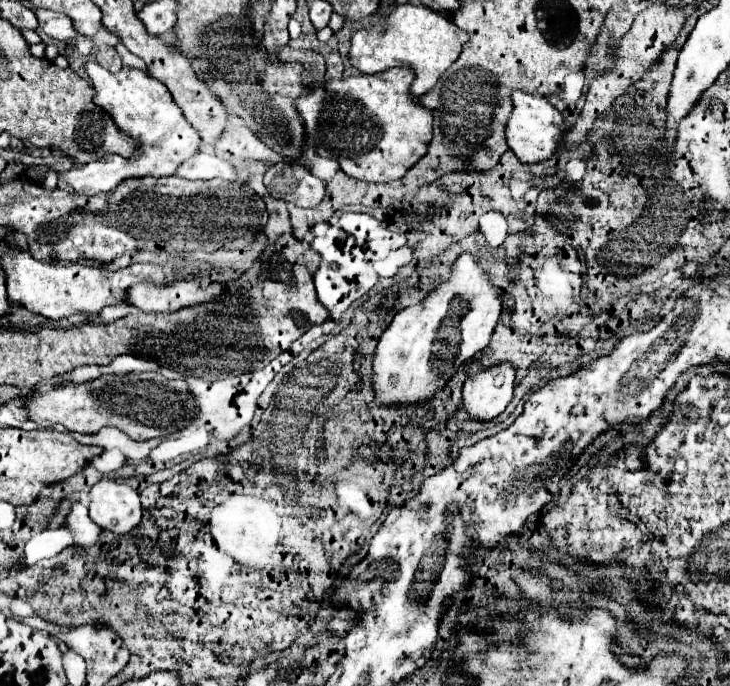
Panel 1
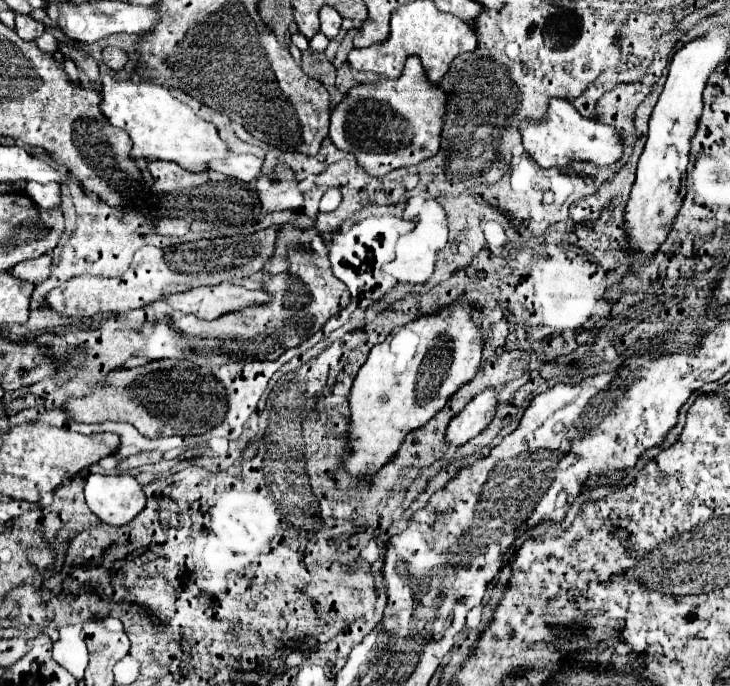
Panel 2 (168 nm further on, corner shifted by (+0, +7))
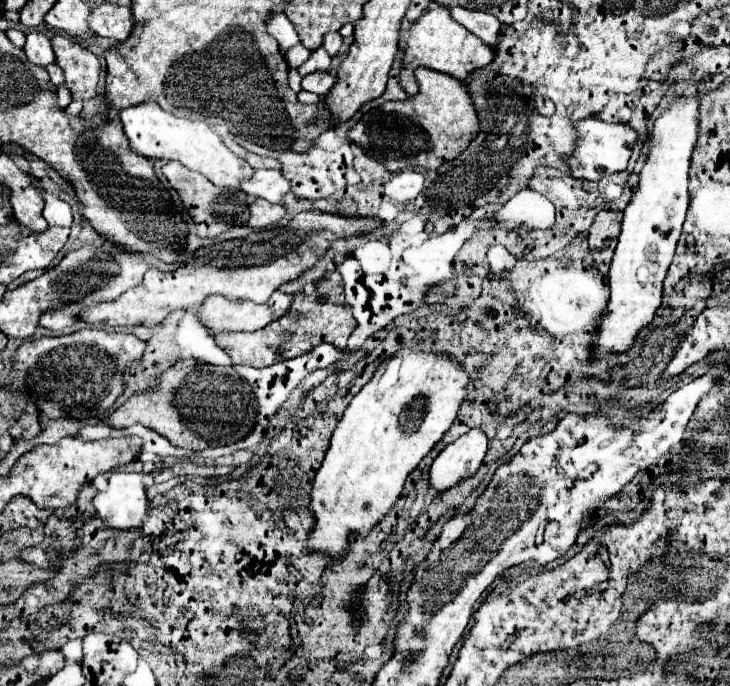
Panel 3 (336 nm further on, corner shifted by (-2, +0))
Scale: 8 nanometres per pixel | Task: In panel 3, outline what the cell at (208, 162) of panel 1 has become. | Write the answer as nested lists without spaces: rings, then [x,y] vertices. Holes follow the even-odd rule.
[[[256,169],[248,181],[242,181],[242,191],[252,197],[262,197],[270,203],[280,203],[290,185],[276,169]]]

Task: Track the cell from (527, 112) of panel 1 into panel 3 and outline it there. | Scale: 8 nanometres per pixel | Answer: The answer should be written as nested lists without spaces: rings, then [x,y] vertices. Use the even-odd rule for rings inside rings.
[[[588,117],[580,119],[576,123],[578,139],[576,139],[576,149],[572,155],[562,157],[564,163],[570,165],[570,175],[576,179],[590,179],[598,181],[606,175],[624,171],[628,165],[628,159],[632,155],[632,145],[636,141],[636,133],[624,125],[624,123],[604,123],[598,117]]]

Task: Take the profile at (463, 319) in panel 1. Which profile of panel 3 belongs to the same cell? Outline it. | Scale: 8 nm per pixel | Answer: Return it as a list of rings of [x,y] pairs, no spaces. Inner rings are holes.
[[[402,347],[396,355],[378,363],[374,377],[358,391],[344,411],[344,417],[334,429],[330,447],[316,473],[312,485],[310,509],[316,517],[316,527],[310,533],[308,547],[328,555],[346,553],[350,533],[368,535],[368,531],[392,509],[406,477],[432,451],[442,435],[452,427],[460,405],[464,403],[470,377],[460,361],[448,353],[426,353],[412,347]]]

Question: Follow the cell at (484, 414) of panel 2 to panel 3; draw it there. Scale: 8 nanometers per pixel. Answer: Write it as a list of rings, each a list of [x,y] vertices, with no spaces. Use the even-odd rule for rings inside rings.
[[[472,427],[468,433],[446,445],[430,467],[430,485],[434,491],[446,491],[458,481],[472,477],[488,449],[488,437],[482,427]]]

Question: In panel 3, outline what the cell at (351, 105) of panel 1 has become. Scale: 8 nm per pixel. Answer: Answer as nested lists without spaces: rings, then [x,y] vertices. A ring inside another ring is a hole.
[[[418,67],[414,71],[416,83],[420,87],[418,95],[404,101],[388,101],[378,107],[378,117],[364,115],[356,125],[346,133],[352,143],[362,147],[368,157],[382,163],[390,173],[402,171],[406,167],[438,169],[444,161],[458,157],[466,145],[478,133],[478,117],[472,109],[470,95],[466,87],[444,73]]]

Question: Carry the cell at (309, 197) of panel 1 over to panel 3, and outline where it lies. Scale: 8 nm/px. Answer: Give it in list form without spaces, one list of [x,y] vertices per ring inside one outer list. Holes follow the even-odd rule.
[[[254,199],[254,203],[250,205],[250,219],[246,225],[254,227],[254,229],[264,229],[268,225],[278,223],[284,215],[286,215],[286,205],[282,205],[282,203],[272,205],[270,201]]]

